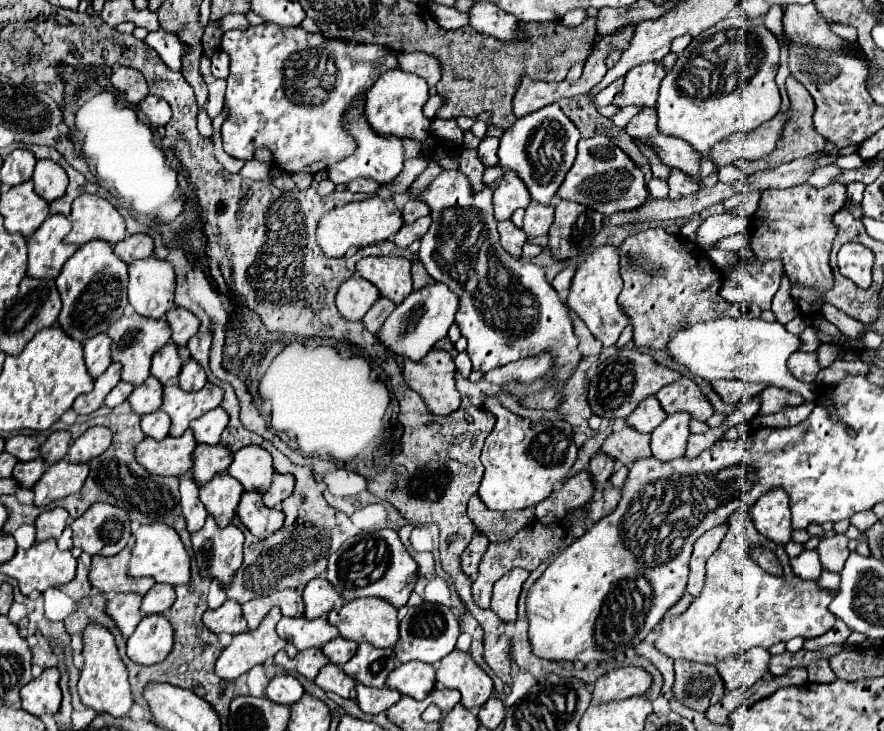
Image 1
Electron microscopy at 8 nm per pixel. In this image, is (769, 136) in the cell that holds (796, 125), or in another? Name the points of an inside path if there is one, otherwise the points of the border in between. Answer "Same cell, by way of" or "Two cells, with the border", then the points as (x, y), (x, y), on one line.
Two cells, with the border (734, 163), (740, 159), (757, 161), (771, 155), (771, 152), (777, 148), (779, 140), (781, 140), (786, 121), (788, 120), (788, 112)

